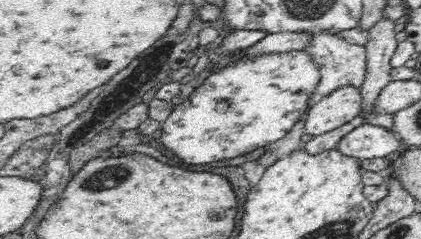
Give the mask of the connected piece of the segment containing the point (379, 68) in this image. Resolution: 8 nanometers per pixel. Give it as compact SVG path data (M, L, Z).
M382 18L380 22L376 22L368 32L368 40L365 42L364 47L366 49L366 80L364 80L361 88L361 110L359 117L362 119L363 124L371 124L372 126L379 126L385 128L388 132L395 132L394 130L394 117L392 113L381 112L378 113L374 109L374 104L378 102L378 96L380 92L384 90L384 86L393 81L391 77L390 61L392 55L397 49L397 42L394 39L394 20L388 20Z

